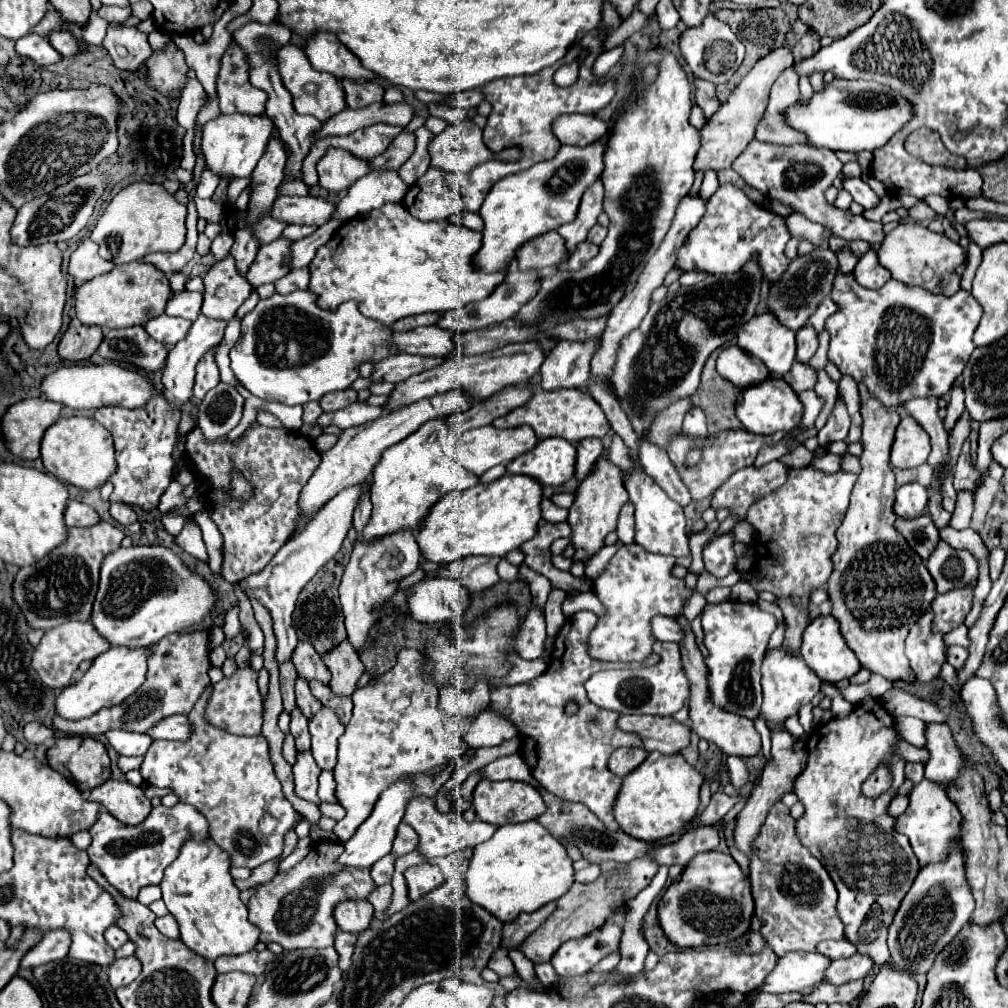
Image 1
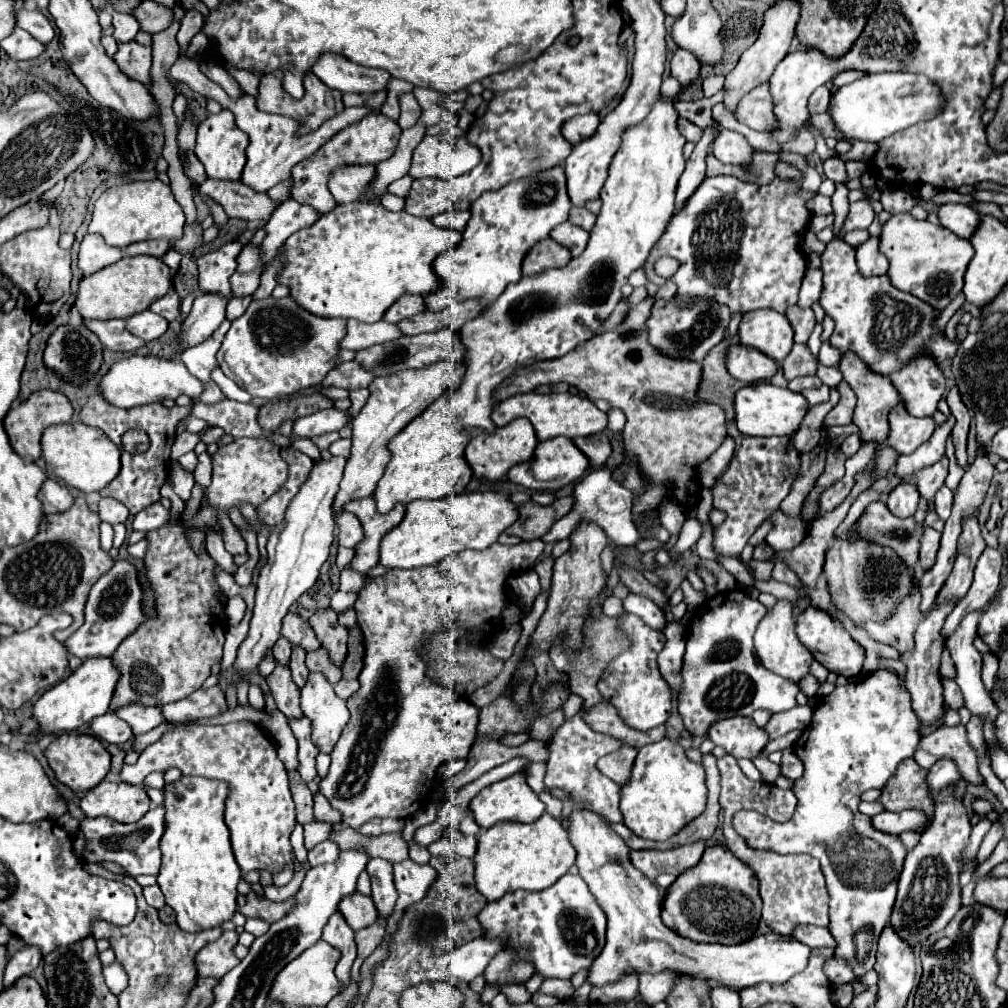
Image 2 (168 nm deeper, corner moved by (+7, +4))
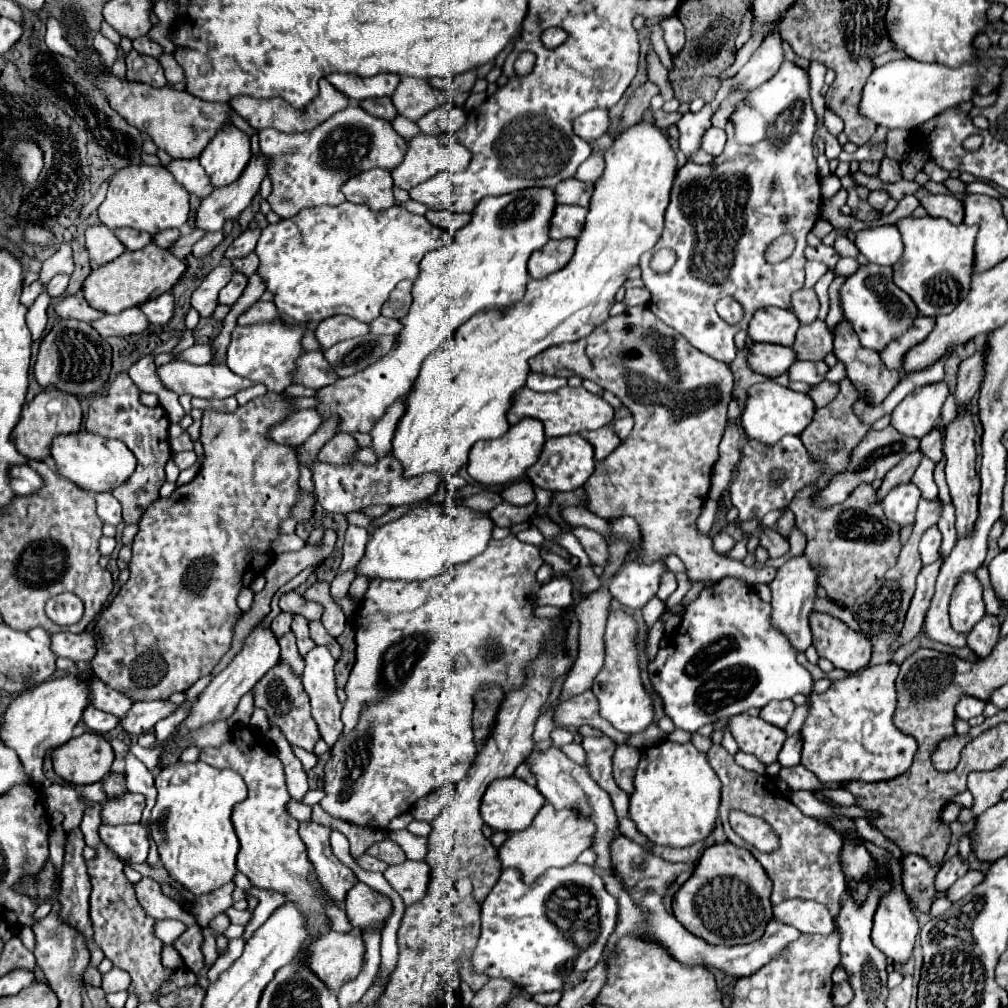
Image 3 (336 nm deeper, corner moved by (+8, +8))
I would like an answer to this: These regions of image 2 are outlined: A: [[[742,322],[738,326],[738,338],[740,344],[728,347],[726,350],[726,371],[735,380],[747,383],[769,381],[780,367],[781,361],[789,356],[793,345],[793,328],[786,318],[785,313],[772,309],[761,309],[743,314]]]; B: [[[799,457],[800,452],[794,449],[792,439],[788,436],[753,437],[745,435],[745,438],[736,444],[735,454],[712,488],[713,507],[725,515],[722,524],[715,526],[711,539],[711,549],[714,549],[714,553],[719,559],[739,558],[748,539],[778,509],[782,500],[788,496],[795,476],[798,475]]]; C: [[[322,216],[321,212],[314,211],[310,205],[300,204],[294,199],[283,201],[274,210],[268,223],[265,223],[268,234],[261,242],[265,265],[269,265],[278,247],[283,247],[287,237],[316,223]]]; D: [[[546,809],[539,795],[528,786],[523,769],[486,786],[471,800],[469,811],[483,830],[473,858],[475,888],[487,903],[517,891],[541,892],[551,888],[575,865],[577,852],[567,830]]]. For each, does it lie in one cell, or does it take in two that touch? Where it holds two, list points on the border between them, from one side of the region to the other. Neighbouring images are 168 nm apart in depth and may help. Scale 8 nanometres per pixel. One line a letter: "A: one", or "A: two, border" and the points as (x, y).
A: two, border (740, 344), (754, 347), (779, 364)
B: one
C: one
D: two, border (545, 813), (530, 822), (500, 820), (483, 830)

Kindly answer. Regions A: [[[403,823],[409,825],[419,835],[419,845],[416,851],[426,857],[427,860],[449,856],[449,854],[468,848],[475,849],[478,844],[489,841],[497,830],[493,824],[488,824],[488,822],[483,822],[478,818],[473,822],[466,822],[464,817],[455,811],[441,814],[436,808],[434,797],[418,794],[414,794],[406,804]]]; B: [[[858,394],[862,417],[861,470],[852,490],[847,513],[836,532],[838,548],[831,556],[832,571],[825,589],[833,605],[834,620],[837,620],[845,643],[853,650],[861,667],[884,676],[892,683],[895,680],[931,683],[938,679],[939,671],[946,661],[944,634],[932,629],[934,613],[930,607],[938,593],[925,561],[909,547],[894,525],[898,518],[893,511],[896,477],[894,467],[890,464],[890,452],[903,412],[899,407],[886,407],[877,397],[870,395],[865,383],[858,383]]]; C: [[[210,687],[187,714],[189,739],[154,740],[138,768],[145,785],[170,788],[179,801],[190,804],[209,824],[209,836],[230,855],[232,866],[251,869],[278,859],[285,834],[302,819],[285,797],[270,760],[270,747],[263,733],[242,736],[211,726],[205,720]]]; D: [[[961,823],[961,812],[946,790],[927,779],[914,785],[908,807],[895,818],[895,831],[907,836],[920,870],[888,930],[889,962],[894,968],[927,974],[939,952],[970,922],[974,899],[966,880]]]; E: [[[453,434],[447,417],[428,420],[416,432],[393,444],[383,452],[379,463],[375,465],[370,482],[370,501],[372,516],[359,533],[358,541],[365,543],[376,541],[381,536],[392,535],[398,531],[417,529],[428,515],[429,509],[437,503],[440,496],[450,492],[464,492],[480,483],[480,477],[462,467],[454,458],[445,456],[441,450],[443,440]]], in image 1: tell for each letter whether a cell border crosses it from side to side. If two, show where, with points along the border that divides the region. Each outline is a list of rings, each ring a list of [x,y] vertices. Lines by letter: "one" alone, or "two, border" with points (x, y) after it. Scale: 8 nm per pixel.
A: one
B: two, border (929, 609), (911, 625), (905, 639), (906, 658), (916, 679)
C: one
D: two, border (959, 837), (954, 840), (945, 859), (920, 867)
E: one

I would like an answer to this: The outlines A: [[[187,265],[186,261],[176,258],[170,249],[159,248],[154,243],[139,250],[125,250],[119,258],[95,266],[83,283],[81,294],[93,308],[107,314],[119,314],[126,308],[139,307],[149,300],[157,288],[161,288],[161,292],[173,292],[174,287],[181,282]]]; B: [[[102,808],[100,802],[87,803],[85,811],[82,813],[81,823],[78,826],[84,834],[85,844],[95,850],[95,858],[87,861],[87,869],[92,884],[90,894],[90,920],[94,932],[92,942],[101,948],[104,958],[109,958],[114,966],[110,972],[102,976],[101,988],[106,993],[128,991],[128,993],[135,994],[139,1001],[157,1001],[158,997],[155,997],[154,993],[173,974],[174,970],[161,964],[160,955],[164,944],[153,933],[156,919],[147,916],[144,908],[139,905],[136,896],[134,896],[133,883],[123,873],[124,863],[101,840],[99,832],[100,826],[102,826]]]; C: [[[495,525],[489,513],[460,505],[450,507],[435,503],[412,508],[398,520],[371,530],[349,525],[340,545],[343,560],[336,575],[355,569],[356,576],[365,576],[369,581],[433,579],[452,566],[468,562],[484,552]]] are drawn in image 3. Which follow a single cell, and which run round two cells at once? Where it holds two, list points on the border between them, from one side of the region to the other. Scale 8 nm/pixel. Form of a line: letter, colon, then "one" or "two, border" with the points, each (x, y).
A: one
B: two, border (114, 967), (119, 967), (130, 978), (128, 990)
C: two, border (371, 530), (364, 547), (364, 553), (355, 568)

